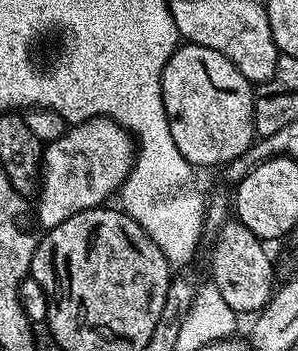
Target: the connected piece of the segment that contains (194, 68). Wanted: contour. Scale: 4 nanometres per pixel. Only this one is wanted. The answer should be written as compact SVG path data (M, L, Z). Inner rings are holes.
M194 42L178 45L161 73L161 91L171 140L175 140L175 148L183 152L190 166L221 168L243 156L253 145L254 87L215 48L203 48Z

